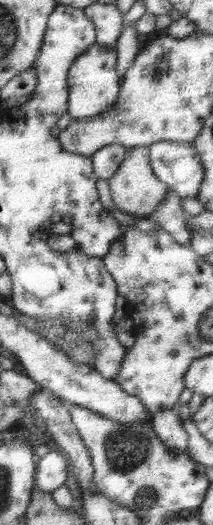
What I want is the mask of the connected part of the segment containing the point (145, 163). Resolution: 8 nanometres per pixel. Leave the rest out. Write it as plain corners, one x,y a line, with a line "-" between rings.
147,146
128,148
125,159
123,159
113,177
107,179
107,182
114,207
119,208
124,215
145,216
153,213
157,209
157,205
165,201
170,190
167,183
153,174

